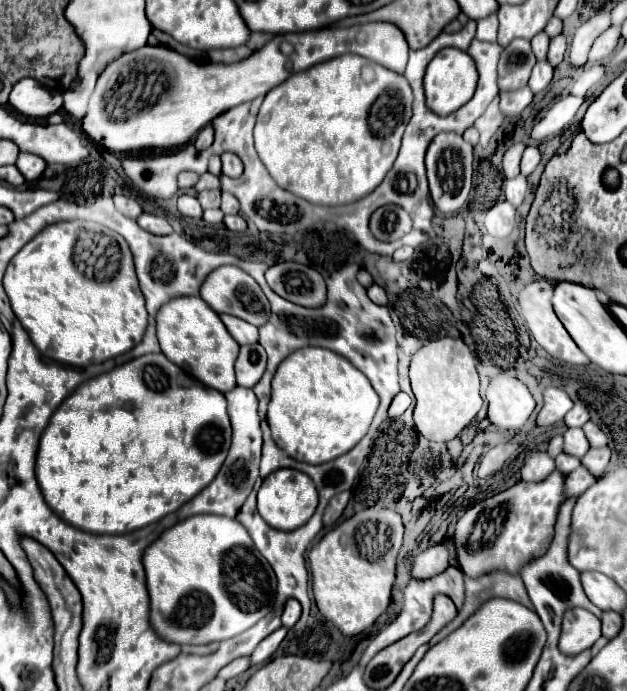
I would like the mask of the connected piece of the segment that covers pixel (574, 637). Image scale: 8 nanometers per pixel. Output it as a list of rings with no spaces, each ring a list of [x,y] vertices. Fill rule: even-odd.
[[[584,608],[566,610],[562,636],[558,644],[558,648],[564,654],[580,654],[588,650],[598,638],[600,638],[600,620],[592,612]]]

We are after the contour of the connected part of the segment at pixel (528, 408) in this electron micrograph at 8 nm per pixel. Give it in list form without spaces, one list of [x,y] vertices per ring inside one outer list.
[[[498,374],[490,380],[488,390],[488,420],[502,430],[518,430],[534,412],[530,390],[510,374]]]

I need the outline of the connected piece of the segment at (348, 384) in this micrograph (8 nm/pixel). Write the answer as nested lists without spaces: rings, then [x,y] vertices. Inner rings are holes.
[[[306,346],[278,366],[266,420],[284,454],[302,462],[324,464],[346,454],[366,436],[376,410],[378,394],[358,368],[332,350]]]

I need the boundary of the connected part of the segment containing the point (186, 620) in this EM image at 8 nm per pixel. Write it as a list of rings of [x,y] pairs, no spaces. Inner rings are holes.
[[[198,514],[164,530],[144,552],[146,582],[150,592],[152,628],[168,642],[176,644],[210,644],[228,640],[252,628],[274,608],[276,576],[266,558],[256,550],[246,528],[228,516]]]

